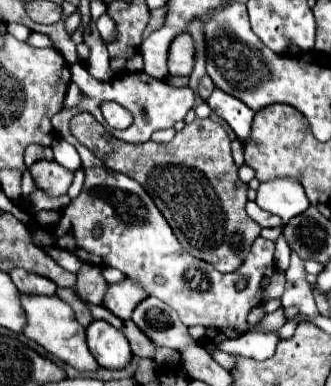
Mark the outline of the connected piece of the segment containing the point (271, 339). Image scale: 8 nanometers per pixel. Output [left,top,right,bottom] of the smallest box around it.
[204,331,278,361]

